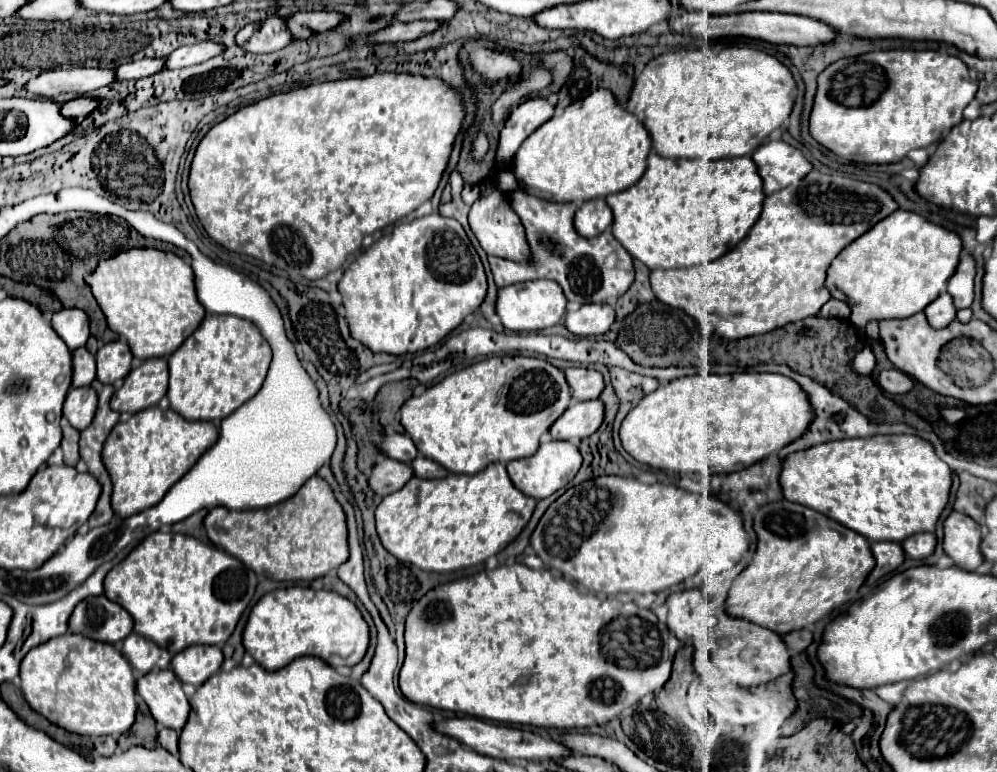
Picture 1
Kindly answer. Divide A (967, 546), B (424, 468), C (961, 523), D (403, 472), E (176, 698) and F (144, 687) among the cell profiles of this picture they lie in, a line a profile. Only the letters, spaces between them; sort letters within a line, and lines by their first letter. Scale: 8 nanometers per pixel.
A C
B
D
E F

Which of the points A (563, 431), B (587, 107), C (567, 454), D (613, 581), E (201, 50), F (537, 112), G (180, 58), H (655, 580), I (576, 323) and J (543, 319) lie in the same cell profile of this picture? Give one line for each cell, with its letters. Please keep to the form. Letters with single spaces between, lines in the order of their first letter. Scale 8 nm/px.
A
B
C
D H
E G
F
I
J

